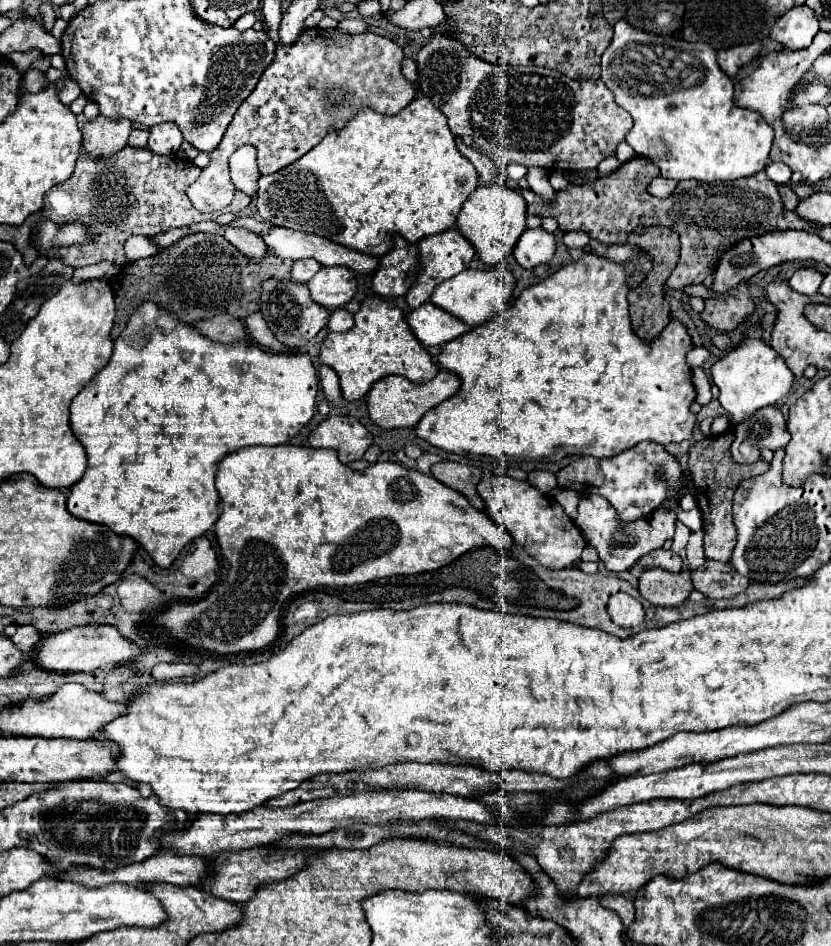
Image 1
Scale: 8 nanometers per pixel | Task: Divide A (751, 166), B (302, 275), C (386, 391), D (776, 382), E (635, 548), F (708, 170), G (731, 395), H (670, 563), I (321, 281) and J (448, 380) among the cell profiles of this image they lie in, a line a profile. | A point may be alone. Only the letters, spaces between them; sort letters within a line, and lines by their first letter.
A F
B
C J
D G
E
H
I

